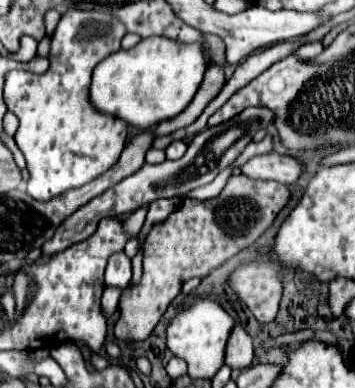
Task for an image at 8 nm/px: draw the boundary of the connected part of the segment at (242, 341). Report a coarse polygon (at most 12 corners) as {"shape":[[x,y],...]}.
{"shape":[[236,324],[226,346],[226,364],[244,370],[254,358],[252,338]]}

